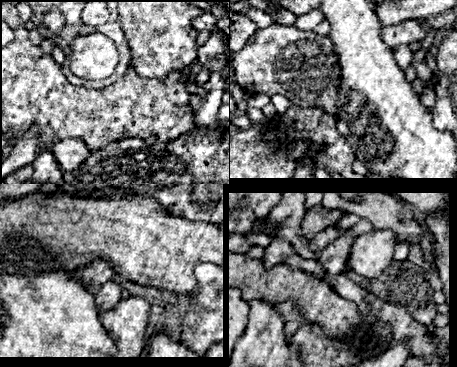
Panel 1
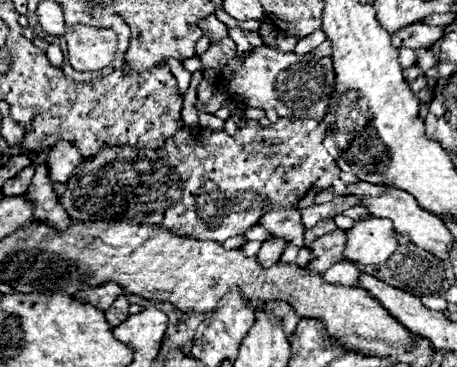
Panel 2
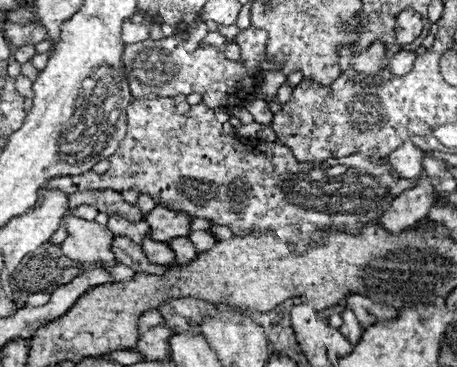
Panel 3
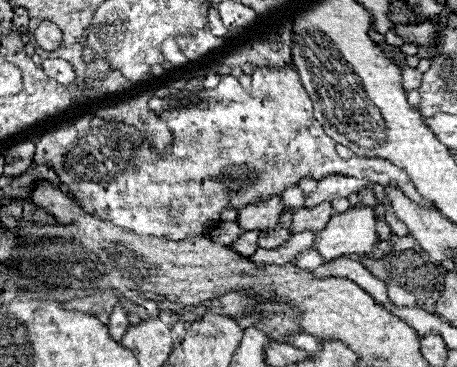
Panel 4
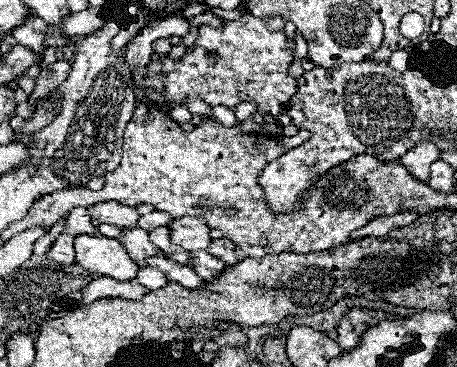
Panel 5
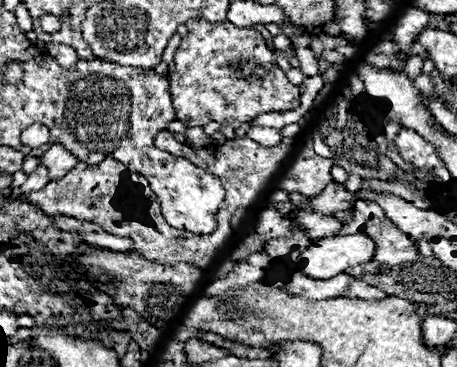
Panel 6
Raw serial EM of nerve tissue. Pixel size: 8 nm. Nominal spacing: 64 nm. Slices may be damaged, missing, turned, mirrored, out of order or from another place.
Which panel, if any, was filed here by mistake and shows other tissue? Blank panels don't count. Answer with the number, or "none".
none

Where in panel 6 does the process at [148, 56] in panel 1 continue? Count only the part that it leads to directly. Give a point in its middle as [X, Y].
[131, 30]

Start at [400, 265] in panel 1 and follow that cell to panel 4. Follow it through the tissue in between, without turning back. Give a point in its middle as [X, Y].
[402, 262]

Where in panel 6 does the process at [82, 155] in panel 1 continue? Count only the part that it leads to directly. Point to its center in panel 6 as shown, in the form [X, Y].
[59, 163]

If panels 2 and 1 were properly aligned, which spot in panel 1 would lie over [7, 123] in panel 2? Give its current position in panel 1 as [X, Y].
[6, 121]

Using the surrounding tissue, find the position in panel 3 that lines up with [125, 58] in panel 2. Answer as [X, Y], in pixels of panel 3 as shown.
[334, 74]

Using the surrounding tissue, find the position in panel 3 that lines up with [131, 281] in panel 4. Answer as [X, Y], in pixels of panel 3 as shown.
[319, 305]

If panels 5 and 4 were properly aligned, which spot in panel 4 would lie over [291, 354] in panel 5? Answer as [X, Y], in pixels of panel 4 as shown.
[171, 350]

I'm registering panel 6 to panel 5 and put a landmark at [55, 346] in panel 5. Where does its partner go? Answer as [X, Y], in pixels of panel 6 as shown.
[396, 336]

